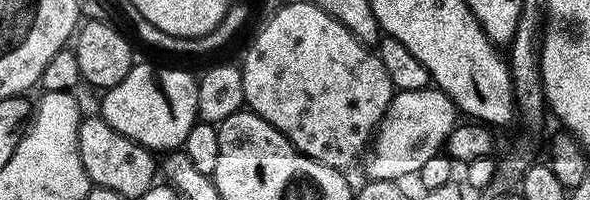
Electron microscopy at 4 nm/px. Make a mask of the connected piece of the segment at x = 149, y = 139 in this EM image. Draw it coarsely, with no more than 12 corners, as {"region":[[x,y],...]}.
{"region":[[134,64],[99,115],[151,151],[177,151],[196,125],[185,69]]}

